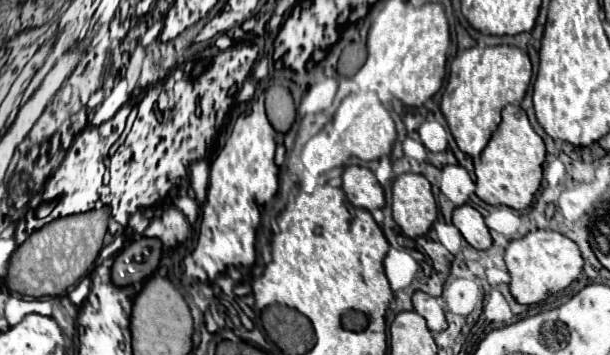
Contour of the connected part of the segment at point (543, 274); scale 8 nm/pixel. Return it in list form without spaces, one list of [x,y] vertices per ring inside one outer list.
[[[533,230],[519,240],[511,240],[505,250],[505,264],[511,274],[511,294],[519,304],[537,304],[547,296],[567,288],[583,270],[579,246],[553,230]]]

